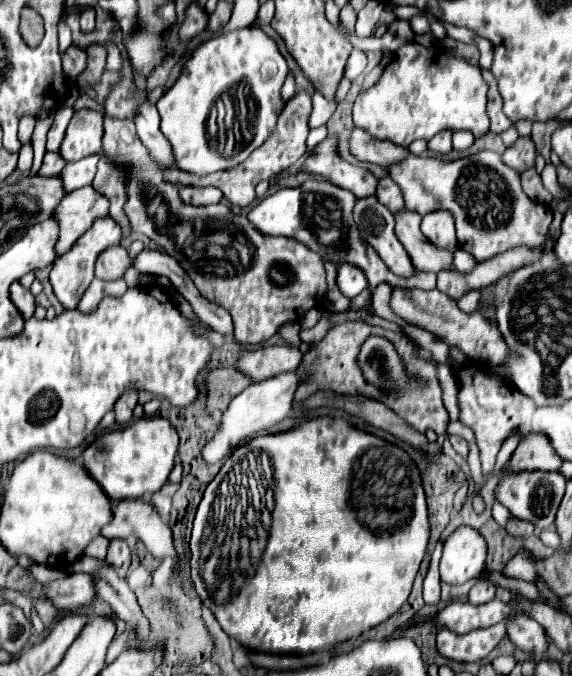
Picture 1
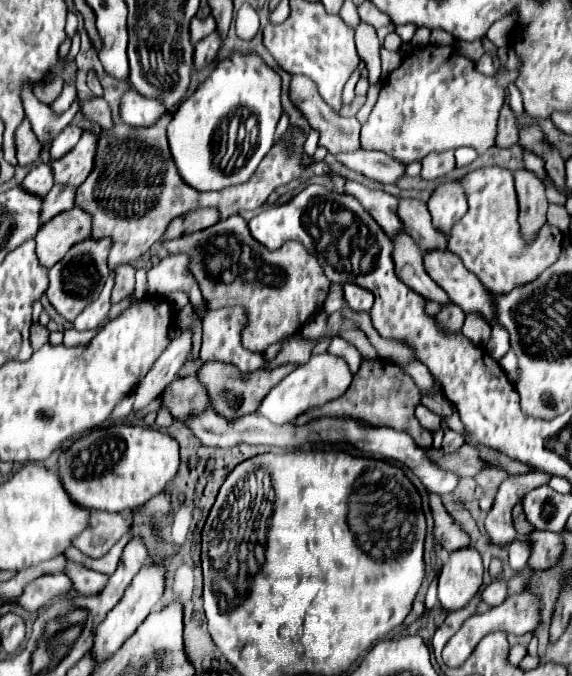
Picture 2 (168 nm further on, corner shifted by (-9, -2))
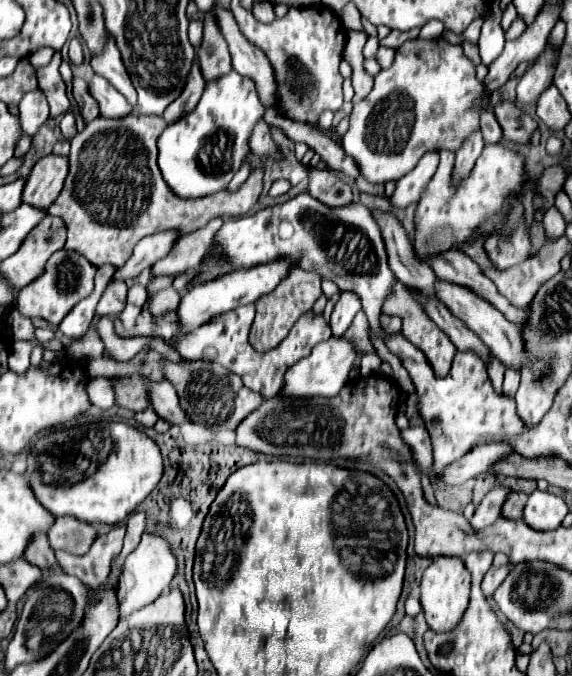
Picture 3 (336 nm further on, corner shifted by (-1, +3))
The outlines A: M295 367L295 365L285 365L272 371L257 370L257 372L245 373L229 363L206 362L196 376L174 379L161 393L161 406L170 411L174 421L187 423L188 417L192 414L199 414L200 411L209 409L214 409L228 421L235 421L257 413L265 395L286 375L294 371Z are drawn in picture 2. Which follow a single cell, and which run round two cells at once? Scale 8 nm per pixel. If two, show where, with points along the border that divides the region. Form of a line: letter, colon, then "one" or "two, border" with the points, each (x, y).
A: two, border (196, 375), (203, 385), (208, 404), (211, 408)

